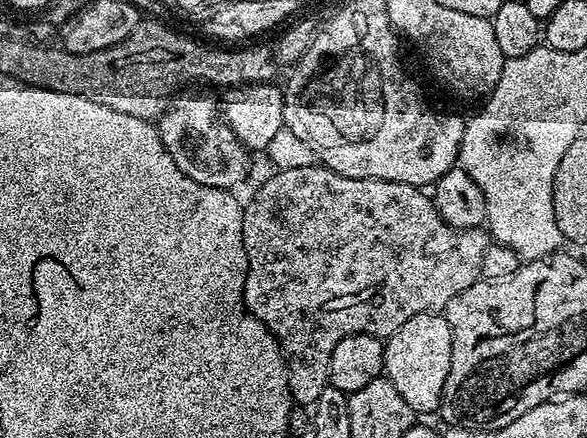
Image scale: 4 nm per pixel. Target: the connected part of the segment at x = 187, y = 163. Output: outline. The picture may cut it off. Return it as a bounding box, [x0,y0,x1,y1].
[156,93,250,190]

